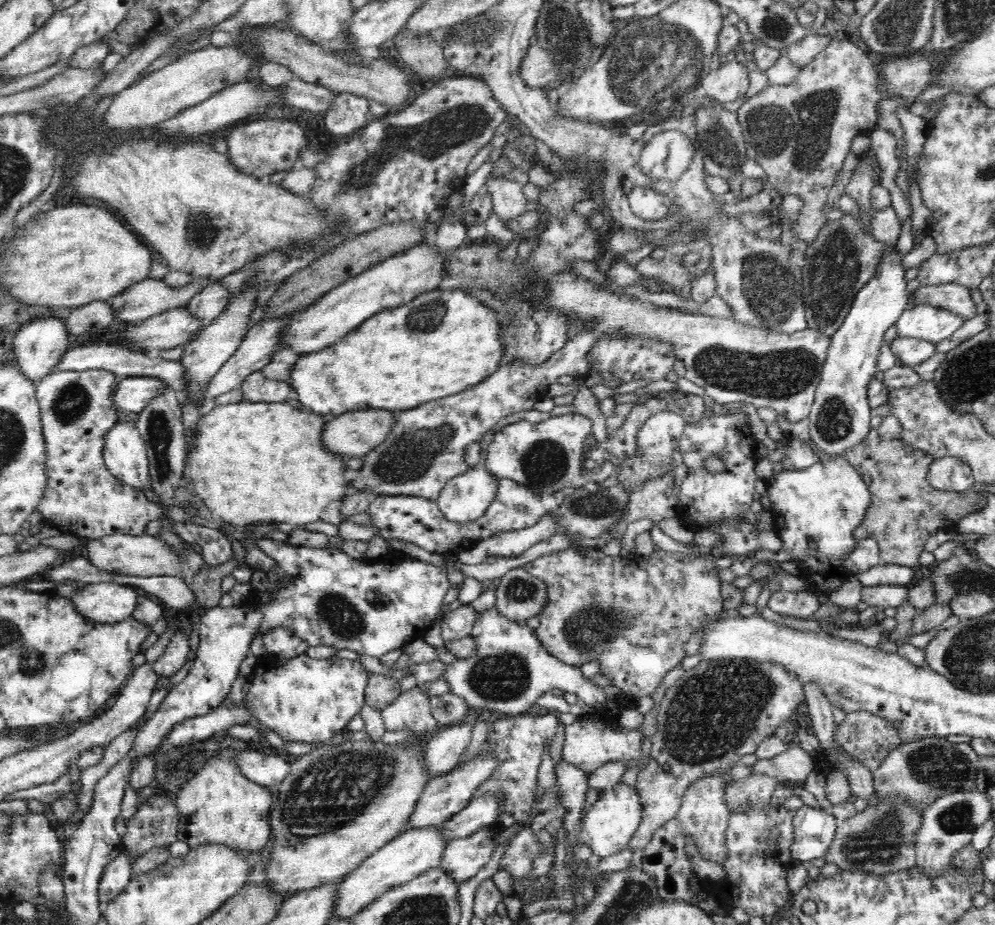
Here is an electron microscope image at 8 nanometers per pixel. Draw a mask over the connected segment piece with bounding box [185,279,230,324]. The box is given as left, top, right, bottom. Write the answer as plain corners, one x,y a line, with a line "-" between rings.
210,282
200,294
188,301
185,306
190,316
195,316
205,324
212,323
226,309
230,296
223,290
223,286
217,282

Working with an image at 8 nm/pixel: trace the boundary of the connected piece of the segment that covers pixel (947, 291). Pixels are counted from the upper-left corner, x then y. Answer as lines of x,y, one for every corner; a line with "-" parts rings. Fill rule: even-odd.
958,284
921,286
912,295
913,304
928,304
957,314
962,320
970,320
977,314
976,306
967,287

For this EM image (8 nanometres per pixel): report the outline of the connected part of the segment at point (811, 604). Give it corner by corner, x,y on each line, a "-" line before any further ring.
808,590
801,592
776,591
771,594
767,607
782,616
795,616
806,619
818,612
823,599
817,598

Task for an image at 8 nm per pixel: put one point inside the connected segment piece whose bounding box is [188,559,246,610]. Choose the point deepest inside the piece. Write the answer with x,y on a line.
207,588

